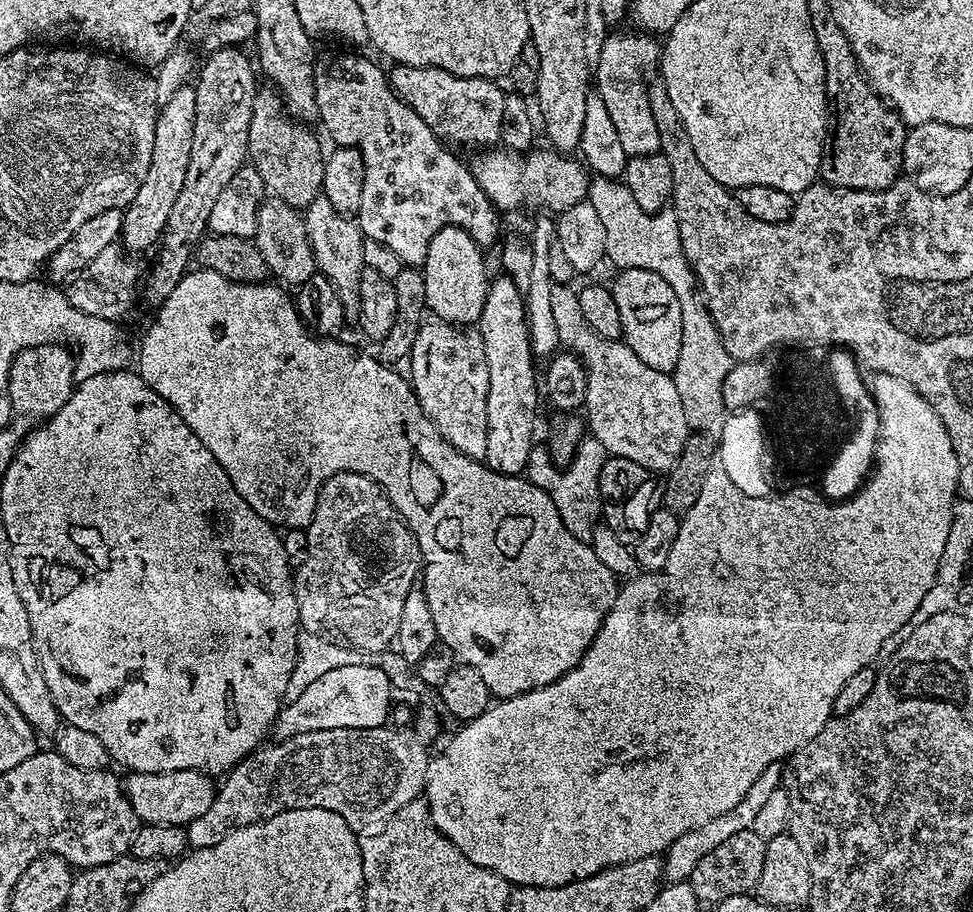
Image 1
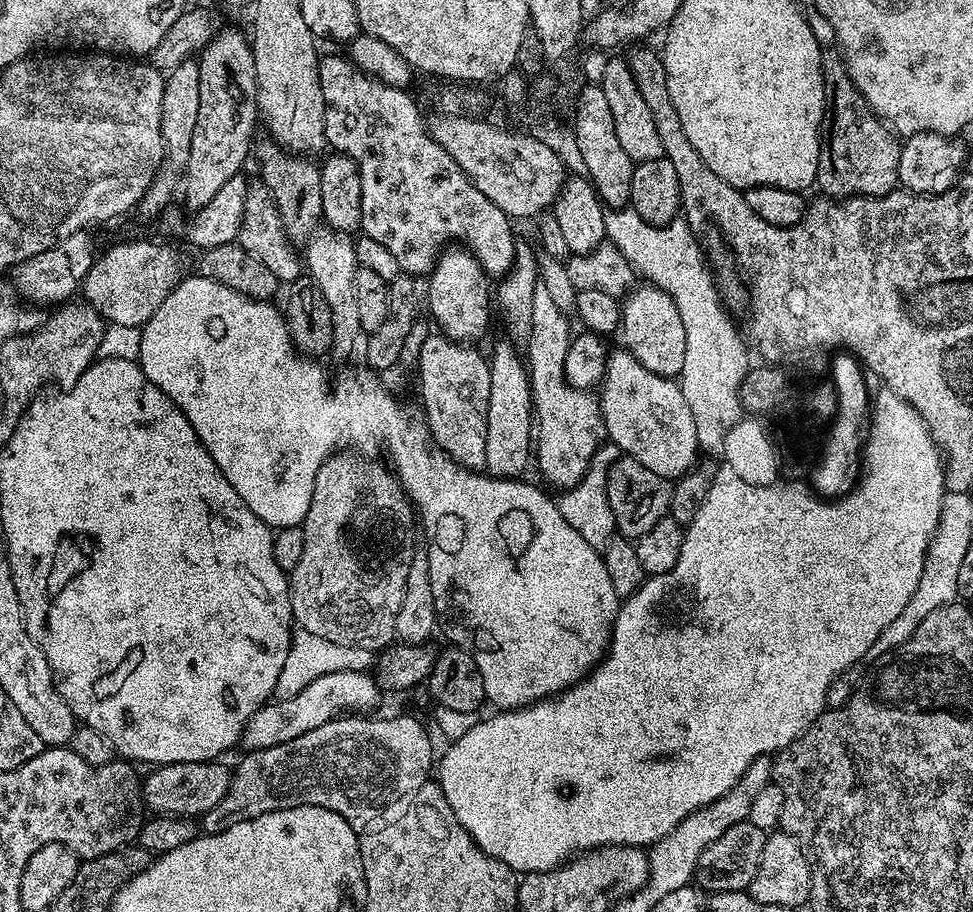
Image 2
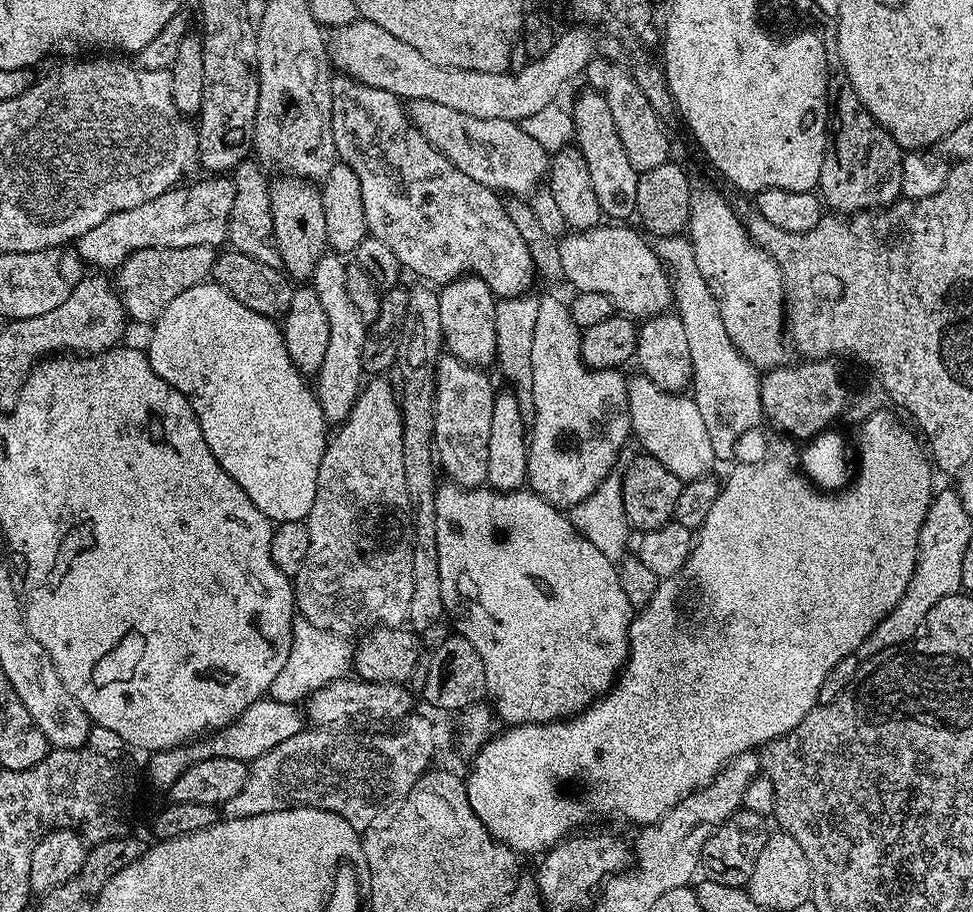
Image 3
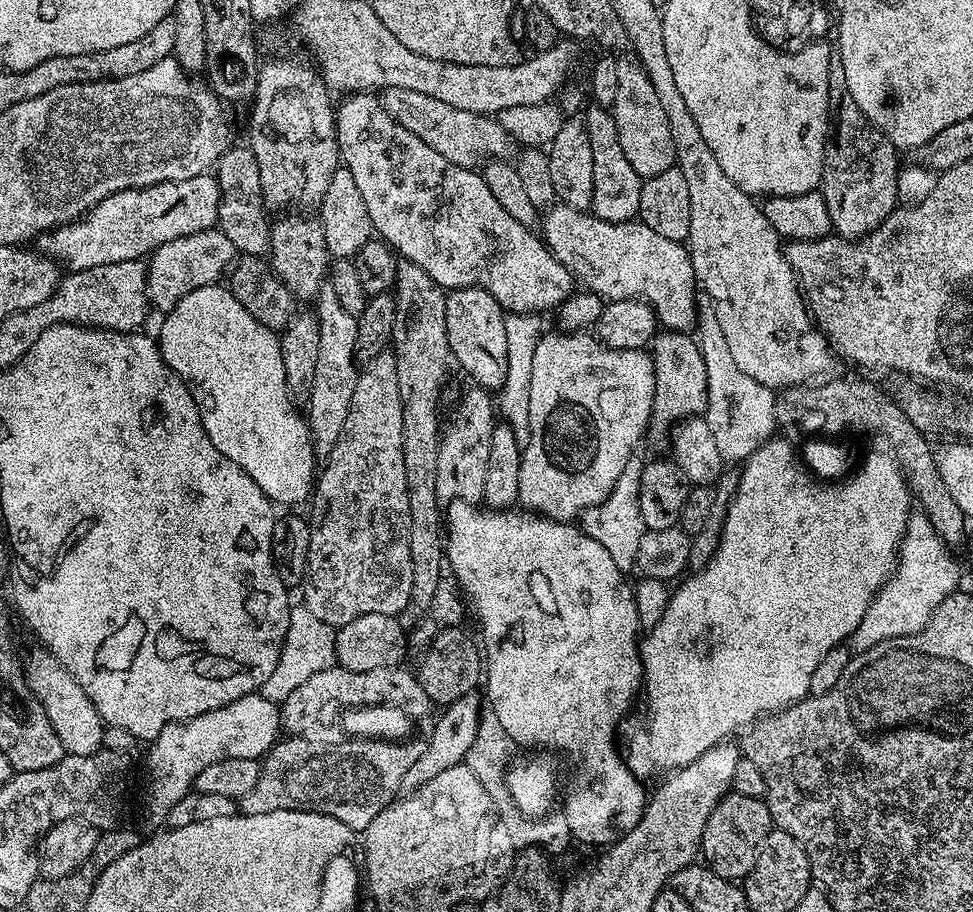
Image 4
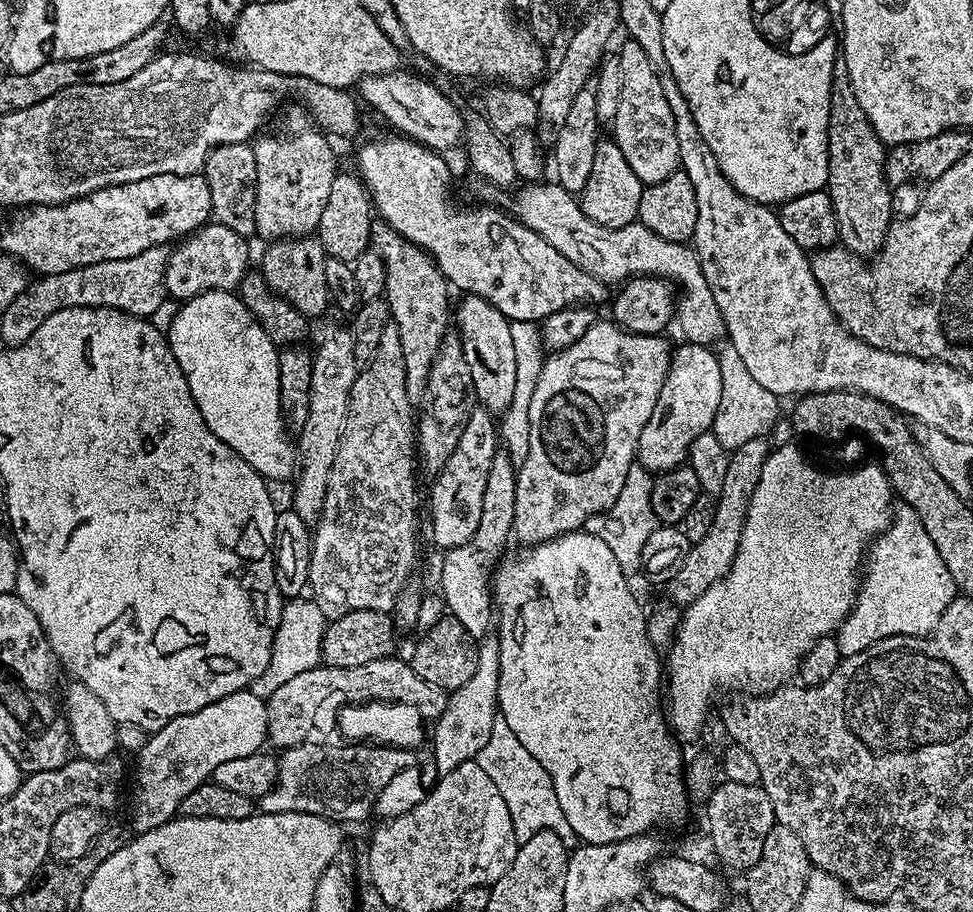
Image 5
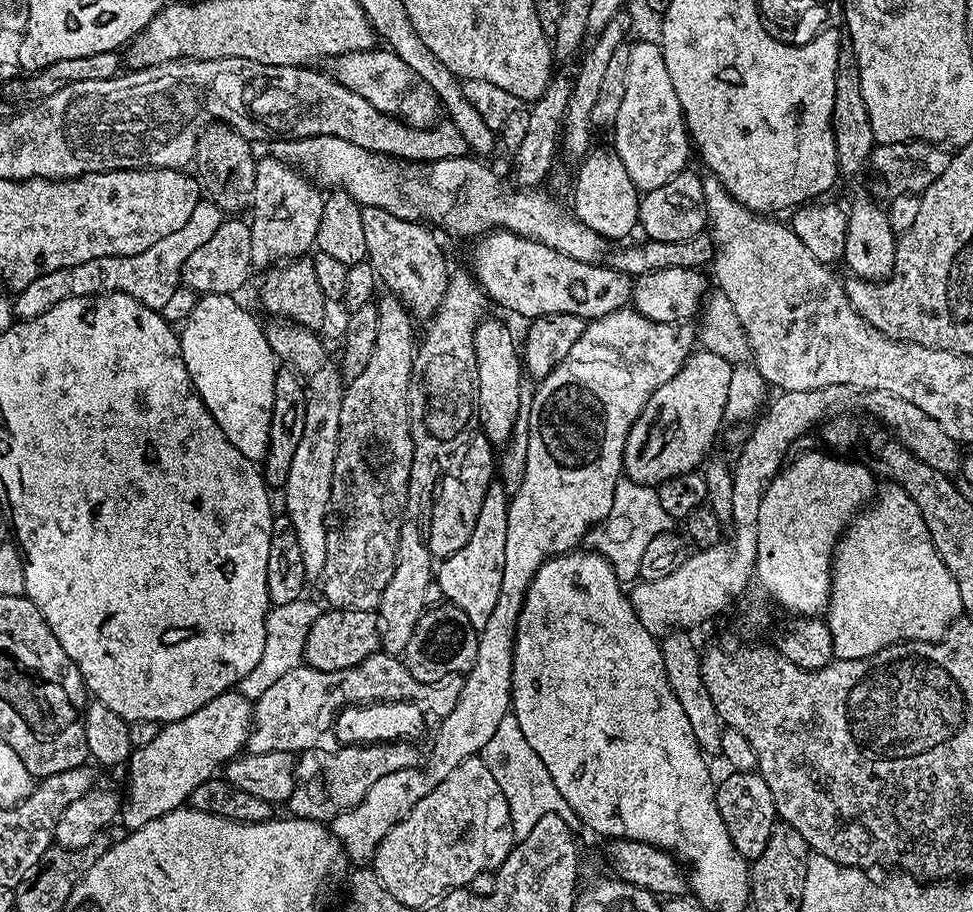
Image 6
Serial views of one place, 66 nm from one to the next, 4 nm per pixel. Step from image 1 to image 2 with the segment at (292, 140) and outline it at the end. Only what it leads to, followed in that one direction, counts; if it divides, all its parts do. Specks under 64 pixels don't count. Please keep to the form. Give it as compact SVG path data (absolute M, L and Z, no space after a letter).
M271 138L257 143L254 148L254 164L260 167L259 179L276 200L282 226L294 242L307 242L322 224L322 178L320 164L304 154L289 152Z

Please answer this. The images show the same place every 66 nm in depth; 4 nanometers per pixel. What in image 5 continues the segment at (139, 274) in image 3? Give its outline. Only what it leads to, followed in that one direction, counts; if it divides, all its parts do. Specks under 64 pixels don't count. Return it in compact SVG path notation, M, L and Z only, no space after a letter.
M209 222L204 227L197 228L191 236L181 239L171 249L164 275L165 293L171 299L173 296L176 302L183 302L193 300L198 294L235 289L250 268L248 244L249 241L245 237L234 234L230 226Z

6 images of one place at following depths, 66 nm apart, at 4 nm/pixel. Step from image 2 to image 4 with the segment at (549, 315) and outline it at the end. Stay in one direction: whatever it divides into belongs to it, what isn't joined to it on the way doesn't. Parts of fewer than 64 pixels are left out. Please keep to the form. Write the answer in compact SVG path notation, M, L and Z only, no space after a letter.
M548 330L543 333L534 353L534 370L531 371L530 389L530 440L529 444L522 448L522 471L518 477L518 494L520 495L519 503L527 511L538 516L546 516L549 520L572 522L587 508L604 503L606 497L614 490L622 470L626 470L626 462L633 459L635 452L632 451L639 446L644 432L646 436L649 431L652 422L652 403L656 393L656 370L652 365L652 357L647 351L638 348L634 350L608 348L592 334L555 331Z

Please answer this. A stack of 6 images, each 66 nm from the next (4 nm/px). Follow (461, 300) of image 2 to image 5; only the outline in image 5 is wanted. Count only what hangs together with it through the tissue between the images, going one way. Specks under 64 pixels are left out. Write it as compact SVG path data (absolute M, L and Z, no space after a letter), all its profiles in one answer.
M471 294L463 297L460 309L454 312L454 328L460 337L462 354L466 354L466 366L470 366L470 378L474 378L474 390L479 407L493 414L503 414L513 401L514 382L517 379L517 362L514 359L512 321L506 319L489 300Z

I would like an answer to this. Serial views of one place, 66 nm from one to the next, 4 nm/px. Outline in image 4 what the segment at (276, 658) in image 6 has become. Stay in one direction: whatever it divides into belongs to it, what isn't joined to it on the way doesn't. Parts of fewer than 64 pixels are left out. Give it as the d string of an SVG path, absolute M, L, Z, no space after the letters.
M293 607L288 613L288 629L278 666L274 666L274 674L270 674L270 678L266 678L258 690L259 695L268 700L283 702L287 696L294 694L294 690L298 690L298 686L302 686L302 682L333 667L336 664L336 634L337 629L333 625L322 622L322 618L314 618L308 608Z

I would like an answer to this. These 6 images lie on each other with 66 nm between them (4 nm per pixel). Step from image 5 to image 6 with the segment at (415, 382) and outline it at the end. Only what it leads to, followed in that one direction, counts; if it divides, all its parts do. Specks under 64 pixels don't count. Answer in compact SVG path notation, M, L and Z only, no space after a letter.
M361 207L360 214L367 261L375 270L377 279L386 284L385 289L407 308L413 319L421 322L431 319L445 296L450 275L444 252L436 241L437 233L415 219L403 220L403 215L387 212L384 208Z

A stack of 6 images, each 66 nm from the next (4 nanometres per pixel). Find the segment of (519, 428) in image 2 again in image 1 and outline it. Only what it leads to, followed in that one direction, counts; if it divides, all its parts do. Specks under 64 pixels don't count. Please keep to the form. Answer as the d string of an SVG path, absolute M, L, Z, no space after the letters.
M500 274L488 285L486 306L482 306L478 321L482 346L486 346L486 366L490 366L490 394L486 394L488 433L483 461L490 470L507 476L519 476L528 467L530 450L537 443L536 407L540 400L542 404L538 370L536 374L538 360L532 354L525 303L515 280L507 274Z

